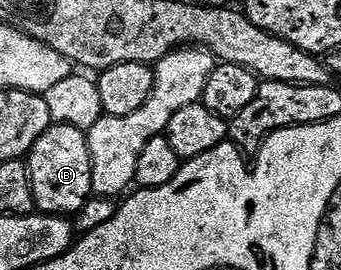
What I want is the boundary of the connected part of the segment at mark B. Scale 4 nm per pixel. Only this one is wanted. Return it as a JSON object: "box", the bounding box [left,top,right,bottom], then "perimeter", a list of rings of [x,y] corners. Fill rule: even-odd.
{"box":[28,123,94,218],"perimeter":[[[51,123],[49,130],[36,138],[28,163],[34,206],[39,213],[70,218],[94,196],[90,142],[87,133],[76,126]]]}

